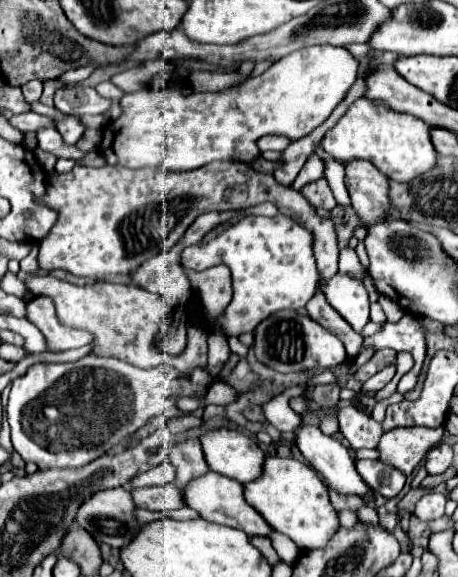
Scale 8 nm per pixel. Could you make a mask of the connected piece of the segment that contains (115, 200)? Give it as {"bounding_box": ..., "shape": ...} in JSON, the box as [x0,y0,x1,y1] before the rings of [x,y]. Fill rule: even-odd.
{"bounding_box":[36,163,338,279],"shape":[[[208,163],[204,167],[198,167],[194,171],[166,171],[162,167],[142,167],[142,169],[128,169],[122,165],[104,165],[104,167],[82,167],[76,165],[70,173],[56,173],[50,171],[46,175],[46,191],[36,199],[40,205],[46,205],[54,211],[58,211],[58,219],[52,225],[50,233],[40,241],[40,253],[38,253],[38,265],[46,271],[64,269],[74,275],[82,277],[104,277],[110,273],[122,273],[128,275],[138,267],[138,263],[144,263],[150,259],[150,255],[158,255],[158,251],[166,251],[178,243],[178,239],[184,235],[186,227],[190,223],[208,211],[240,211],[254,205],[260,205],[264,201],[272,201],[278,205],[280,213],[290,215],[298,223],[306,225],[314,233],[314,255],[318,263],[318,271],[324,279],[330,279],[338,271],[338,241],[336,241],[336,229],[330,219],[322,219],[314,213],[310,203],[292,187],[282,187],[272,173],[260,173],[252,169],[246,163]]]}

